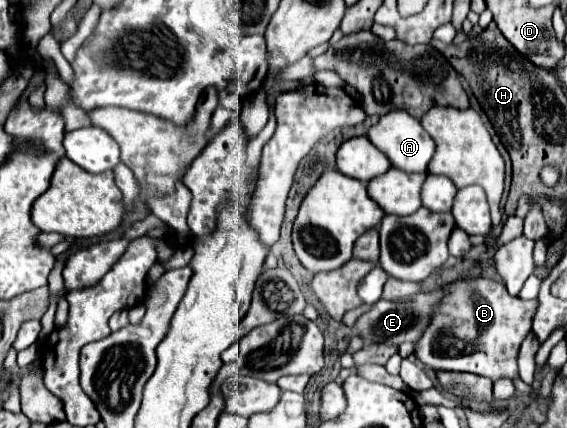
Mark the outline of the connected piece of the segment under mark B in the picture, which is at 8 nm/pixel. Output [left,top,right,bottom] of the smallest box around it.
[415,277,537,382]

